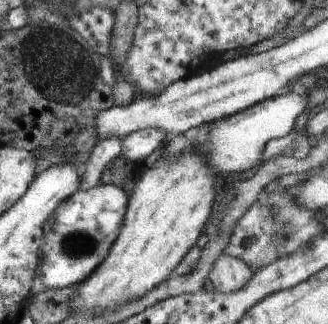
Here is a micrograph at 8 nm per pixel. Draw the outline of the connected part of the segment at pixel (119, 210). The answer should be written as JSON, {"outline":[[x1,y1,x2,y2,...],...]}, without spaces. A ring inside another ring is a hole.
{"outline":[[103,181,100,186,90,190,76,191,66,197,54,210,54,218,50,224,50,232,43,236,44,242,40,247,42,260,40,260,40,278,44,286,50,288,68,288,69,286,80,285,96,270,102,261,108,256,110,247,118,238,122,230,126,209,128,208,129,189,112,185]]}

